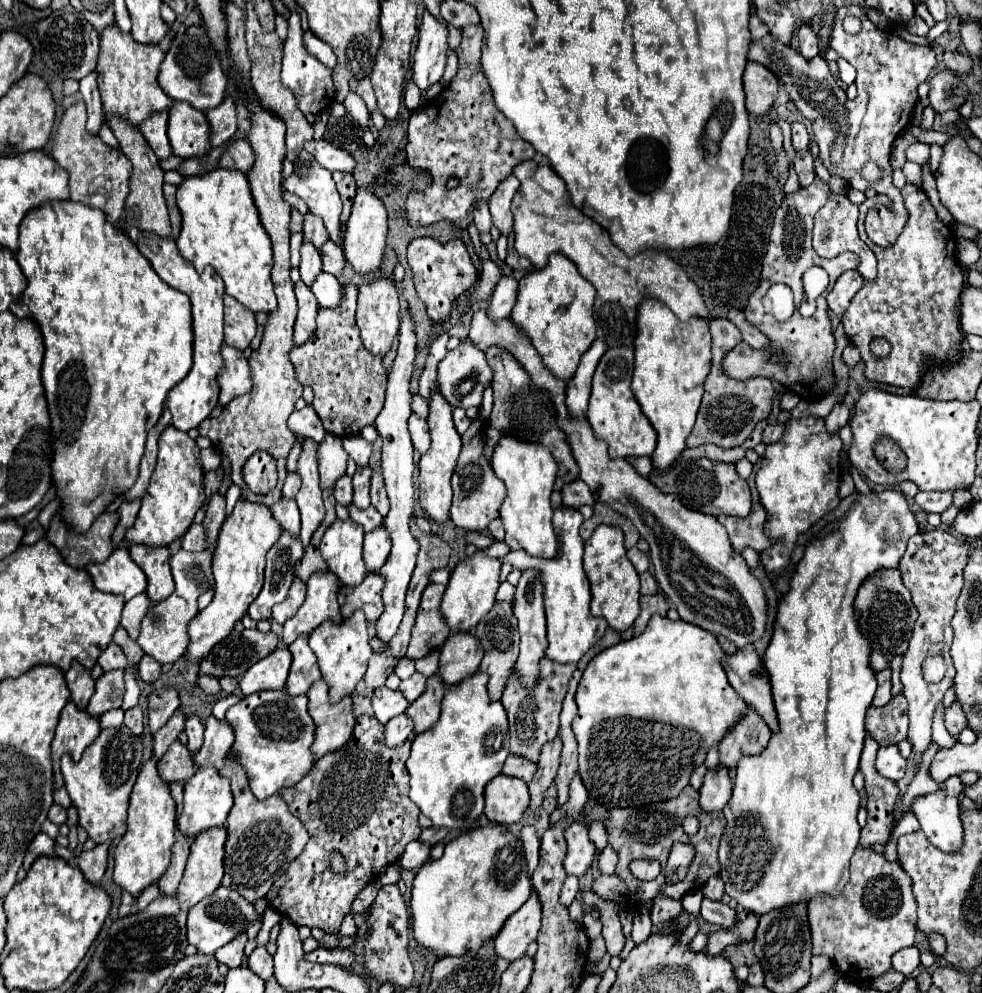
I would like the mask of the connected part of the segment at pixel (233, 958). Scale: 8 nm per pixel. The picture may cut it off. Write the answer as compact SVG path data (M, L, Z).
M240 933L240 937L232 939L228 945L224 945L222 949L216 951L216 959L218 963L224 963L228 967L240 967L242 957L244 957L244 945L246 945L248 937L246 933Z

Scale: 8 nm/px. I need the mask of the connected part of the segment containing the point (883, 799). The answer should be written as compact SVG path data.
M866 737L864 751L860 757L860 771L866 779L866 793L868 793L868 821L866 827L860 833L860 843L864 845L886 845L890 841L892 829L894 829L894 805L900 795L900 789L890 779L884 779L876 773L874 761L878 743L872 737Z

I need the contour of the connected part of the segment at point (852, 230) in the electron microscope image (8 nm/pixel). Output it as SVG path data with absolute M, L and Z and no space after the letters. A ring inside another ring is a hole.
M830 193L826 205L816 213L814 217L814 231L812 231L812 245L816 249L816 253L824 259L832 259L838 257L842 251L852 251L858 255L860 263L856 267L856 271L864 277L864 279L874 279L876 277L876 257L870 251L870 247L866 243L860 241L858 231L856 231L856 221L858 221L858 205L854 205L846 195L836 195Z

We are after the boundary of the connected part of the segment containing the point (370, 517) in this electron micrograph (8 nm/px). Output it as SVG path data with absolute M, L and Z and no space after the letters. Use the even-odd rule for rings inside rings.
M352 503L346 507L348 509L348 515L350 515L350 519L352 521L356 521L356 523L360 523L366 531L370 531L370 529L374 529L374 527L378 527L382 521L384 521L384 517L370 505L368 509L356 509Z

